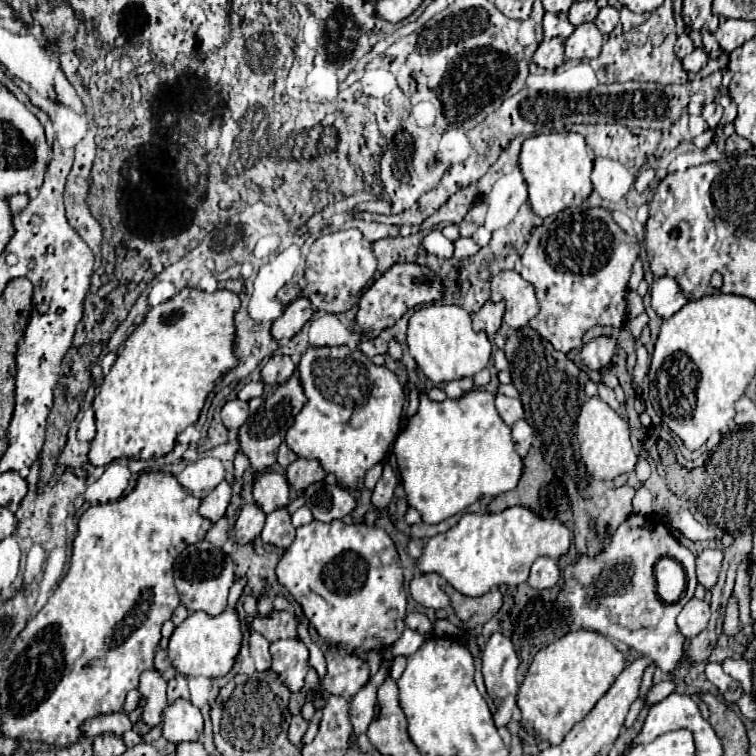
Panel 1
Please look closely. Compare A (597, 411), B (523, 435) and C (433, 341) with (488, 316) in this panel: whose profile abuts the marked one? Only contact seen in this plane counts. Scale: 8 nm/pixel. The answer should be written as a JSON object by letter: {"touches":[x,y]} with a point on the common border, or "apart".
{"A":"apart","B":"apart","C":{"touches":[479,331]}}

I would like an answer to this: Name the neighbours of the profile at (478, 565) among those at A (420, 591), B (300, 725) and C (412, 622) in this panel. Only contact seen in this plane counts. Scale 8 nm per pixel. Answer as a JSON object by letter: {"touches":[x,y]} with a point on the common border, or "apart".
{"A":{"touches":[432,572]},"B":"apart","C":"apart"}

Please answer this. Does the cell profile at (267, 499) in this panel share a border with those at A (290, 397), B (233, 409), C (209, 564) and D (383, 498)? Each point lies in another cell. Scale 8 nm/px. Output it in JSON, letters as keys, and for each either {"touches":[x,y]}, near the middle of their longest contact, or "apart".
{"A":{"touches":[263,470]},"B":"apart","C":"apart","D":"apart"}

